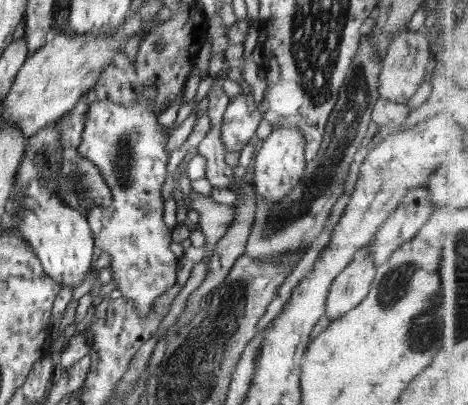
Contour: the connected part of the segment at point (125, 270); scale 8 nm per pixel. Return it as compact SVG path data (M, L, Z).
M148 88L142 94L134 106L122 106L107 99L94 99L86 114L82 142L78 146L78 153L98 166L104 181L110 187L112 197L110 206L92 206L86 214L95 246L111 255L110 273L115 279L116 288L122 292L122 298L131 303L133 312L140 314L140 318L148 316L154 308L154 300L176 284L176 268L180 259L170 247L173 229L167 228L163 220L162 188L170 158L167 141L173 129L166 129L158 123L158 115L150 109L149 103L157 98L157 90L154 92Z

